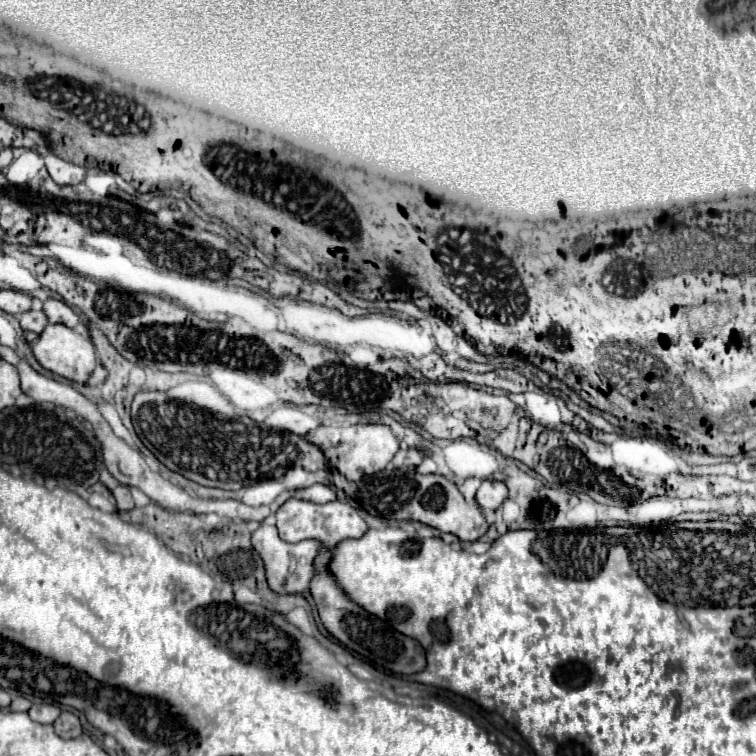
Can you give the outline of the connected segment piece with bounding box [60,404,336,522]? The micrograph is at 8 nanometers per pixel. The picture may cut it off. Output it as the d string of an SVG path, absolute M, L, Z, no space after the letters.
M60 404L64 408L70 408L74 410L78 416L84 416L84 420L88 420L94 428L94 434L102 446L102 458L104 458L104 464L108 468L108 472L120 482L120 484L126 484L126 486L136 486L138 490L142 490L150 500L162 504L164 508L168 510L182 510L182 512L204 512L204 514L218 514L218 516L224 516L224 518L230 518L230 520L256 520L256 522L262 522L266 516L274 514L288 498L298 498L298 500L308 500L308 502L314 502L314 504L326 504L326 502L332 502L336 500L336 492L330 490L328 486L324 484L314 484L314 486L308 486L308 488L300 488L300 490L290 490L290 492L282 492L272 504L268 506L258 506L258 508L252 508L252 506L246 506L244 502L238 502L238 500L200 500L200 498L194 498L190 496L188 492L184 492L180 486L174 486L170 484L168 480L164 480L158 472L150 470L150 466L146 464L146 460L142 458L142 454L134 448L130 448L124 440L120 440L110 424L100 416L98 408L72 408L72 404Z

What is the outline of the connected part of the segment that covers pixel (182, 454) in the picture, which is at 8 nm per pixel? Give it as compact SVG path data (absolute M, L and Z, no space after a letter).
M138 392L134 396L132 406L132 422L136 428L136 434L144 442L144 446L170 470L202 484L202 486L214 486L222 490L230 490L232 484L254 484L260 480L280 478L286 474L292 466L302 466L304 470L316 472L326 466L324 454L314 446L308 444L302 436L290 434L290 432L278 432L270 428L260 428L254 420L246 416L236 416L226 420L222 414L202 410L194 404L170 400L164 392Z

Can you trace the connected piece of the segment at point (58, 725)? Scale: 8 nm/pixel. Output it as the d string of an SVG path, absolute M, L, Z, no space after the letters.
M62 712L52 726L60 738L78 738L82 734L80 720L72 712Z

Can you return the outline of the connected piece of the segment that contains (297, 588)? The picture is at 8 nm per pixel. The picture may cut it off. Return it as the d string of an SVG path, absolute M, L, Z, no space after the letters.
M260 524L260 528L252 534L252 546L254 550L260 554L260 558L264 560L264 568L266 568L266 580L272 592L276 594L302 594L314 608L314 600L310 596L310 580L314 576L314 558L320 552L322 544L318 540L302 540L296 544L284 542L278 536L278 528L276 526L266 526Z

